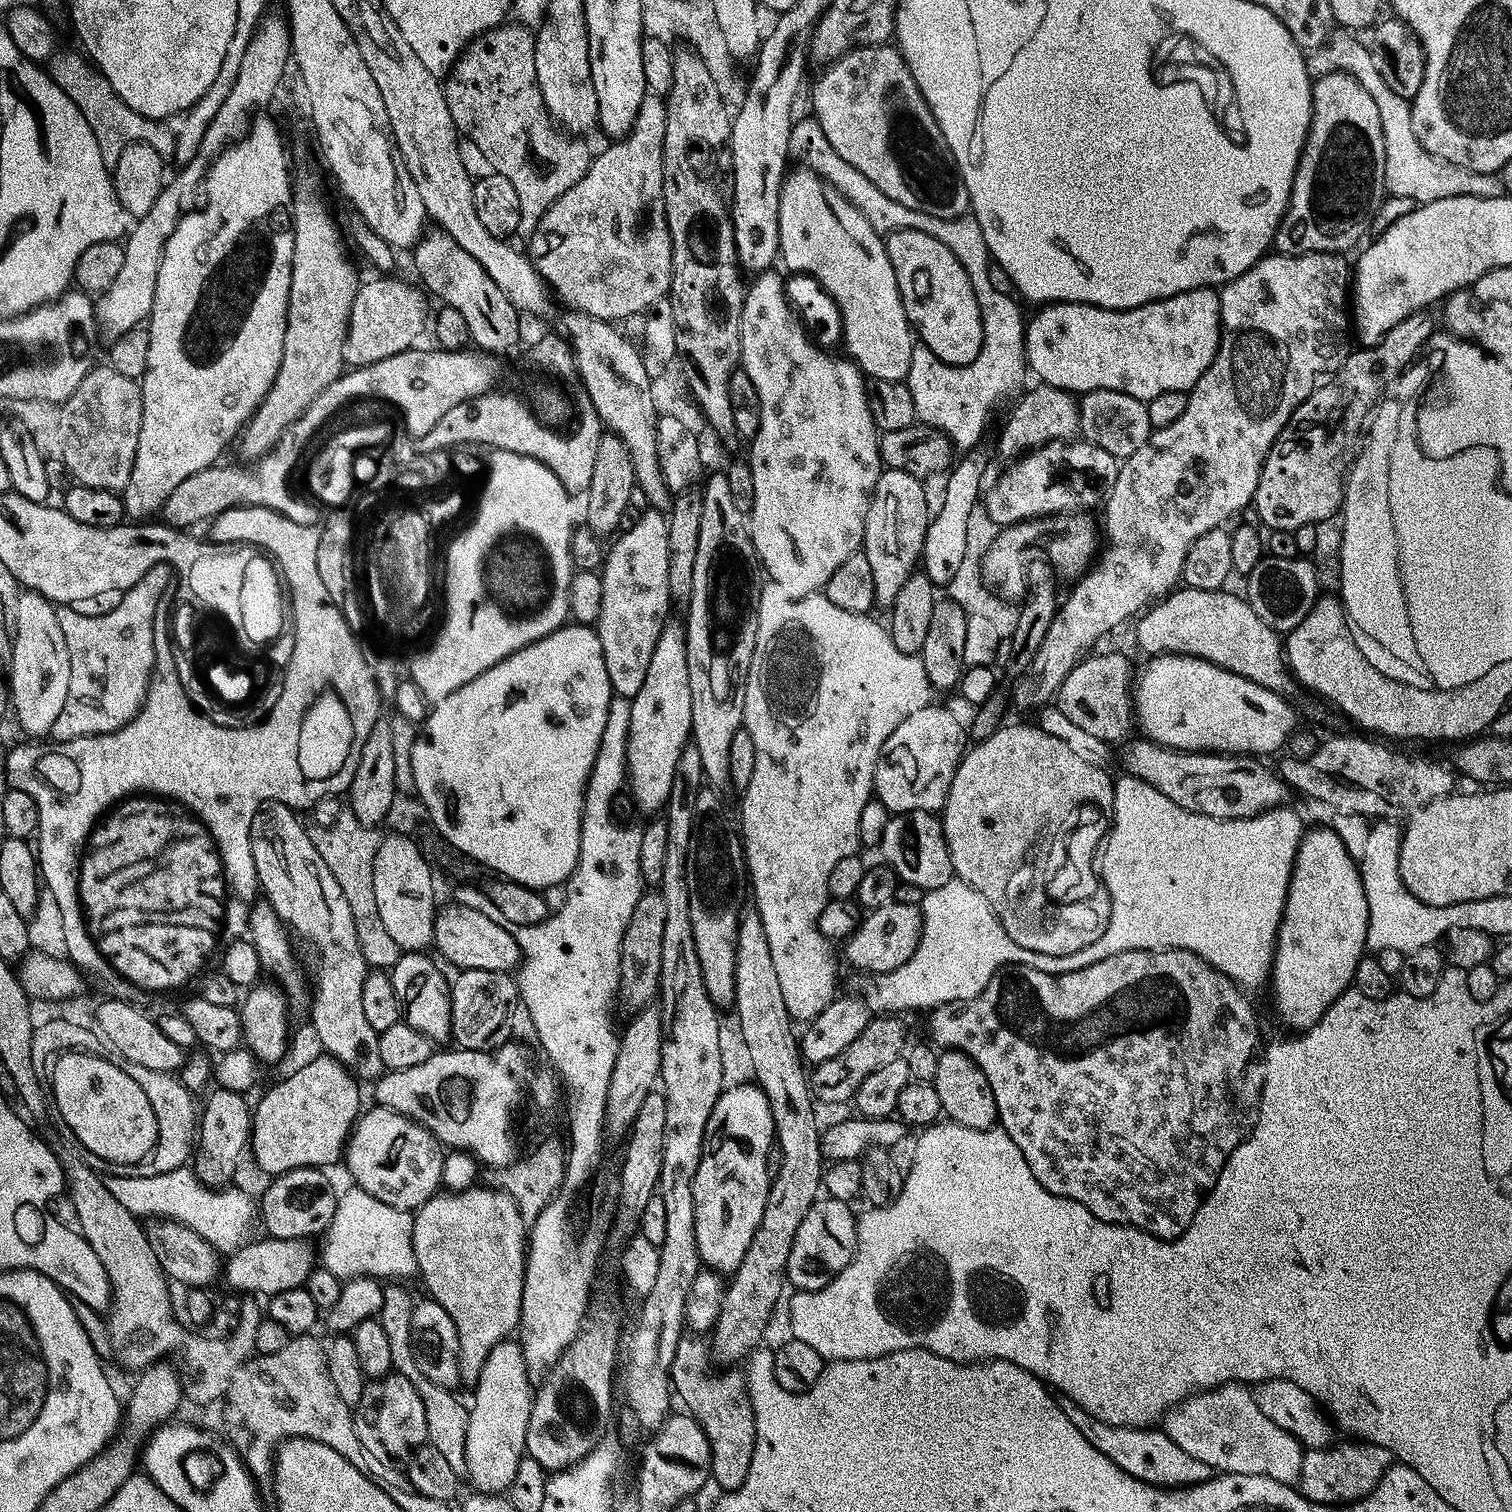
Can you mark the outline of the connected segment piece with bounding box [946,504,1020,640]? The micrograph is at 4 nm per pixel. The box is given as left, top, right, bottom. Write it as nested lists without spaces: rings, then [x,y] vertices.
[[[976,505],[974,510],[970,512],[969,521],[966,524],[966,553],[962,558],[960,569],[946,585],[946,592],[949,599],[961,606],[967,617],[980,615],[981,618],[989,619],[993,623],[994,628],[998,630],[1000,635],[1010,639],[1014,636],[1014,631],[1018,628],[1018,618],[1020,617],[1019,607],[1012,602],[1004,601],[1000,596],[996,595],[983,581],[981,574],[981,559],[984,552],[989,549],[997,537],[1000,526],[990,518],[989,514],[983,508],[983,505]]]

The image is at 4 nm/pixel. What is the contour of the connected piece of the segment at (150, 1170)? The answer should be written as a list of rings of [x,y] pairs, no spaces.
[[[108,1046],[105,1049],[102,1052],[104,1059],[114,1062],[114,1066],[126,1070],[126,1074],[130,1074],[130,1078],[134,1078],[134,1082],[138,1082],[138,1086],[142,1086],[146,1098],[150,1098],[150,1102],[154,1106],[154,1118],[158,1122],[158,1134],[152,1152],[139,1164],[115,1164],[105,1160],[100,1161],[96,1156],[85,1155],[83,1160],[86,1166],[95,1170],[99,1169],[105,1177],[125,1176],[126,1178],[164,1174],[167,1171],[185,1167],[193,1155],[194,1137],[198,1132],[198,1104],[197,1101],[196,1104],[192,1101],[195,1099],[193,1093],[189,1092],[187,1083],[183,1079],[179,1080],[181,1077],[171,1072],[150,1070],[146,1066],[138,1066],[138,1062],[130,1062],[130,1058],[118,1054],[118,1050],[114,1047]]]

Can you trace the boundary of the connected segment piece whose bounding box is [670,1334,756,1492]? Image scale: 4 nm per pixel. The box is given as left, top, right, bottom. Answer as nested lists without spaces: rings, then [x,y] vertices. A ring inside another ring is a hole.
[[[703,1335],[681,1336],[672,1363],[672,1386],[677,1397],[684,1399],[687,1415],[693,1416],[702,1426],[710,1442],[712,1455],[711,1479],[720,1490],[732,1492],[746,1482],[750,1462],[756,1445],[756,1419],[750,1402],[748,1377],[740,1370],[717,1370],[710,1351],[710,1344]]]

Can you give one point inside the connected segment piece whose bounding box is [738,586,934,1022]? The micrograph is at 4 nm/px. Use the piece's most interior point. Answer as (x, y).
(826, 687)

